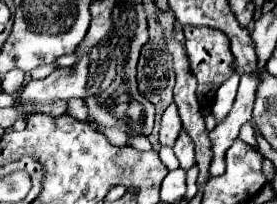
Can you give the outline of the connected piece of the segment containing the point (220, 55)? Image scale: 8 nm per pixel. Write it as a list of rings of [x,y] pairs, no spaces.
[[[184,27],[184,37],[186,37],[184,47],[190,61],[190,71],[198,81],[198,101],[202,107],[210,107],[214,103],[216,89],[234,73],[230,67],[234,61],[234,55],[230,51],[230,41],[222,31],[214,31],[210,27]]]

